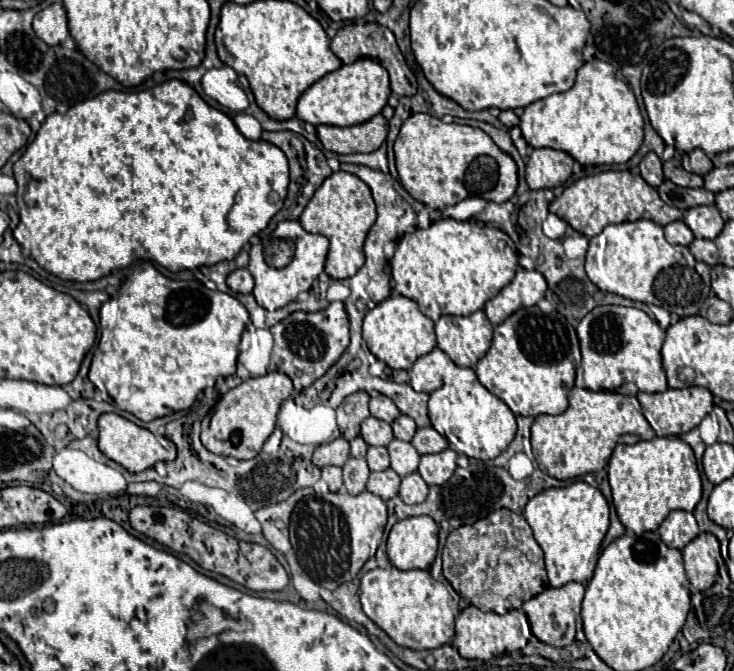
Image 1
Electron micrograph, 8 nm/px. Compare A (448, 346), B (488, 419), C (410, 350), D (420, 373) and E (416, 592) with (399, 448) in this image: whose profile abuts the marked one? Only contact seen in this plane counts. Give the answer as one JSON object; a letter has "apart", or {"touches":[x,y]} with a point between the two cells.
{"A":"apart","B":"apart","C":"apart","D":"apart","E":"apart"}

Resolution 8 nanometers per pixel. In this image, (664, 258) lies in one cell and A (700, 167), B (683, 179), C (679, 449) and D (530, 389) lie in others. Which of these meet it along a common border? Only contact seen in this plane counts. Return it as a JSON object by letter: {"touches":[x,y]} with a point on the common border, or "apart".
{"A":"apart","B":"apart","C":"apart","D":"apart"}

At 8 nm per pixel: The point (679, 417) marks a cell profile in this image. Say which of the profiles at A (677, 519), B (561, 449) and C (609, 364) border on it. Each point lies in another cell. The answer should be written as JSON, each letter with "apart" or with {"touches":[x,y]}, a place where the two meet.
{"A":"apart","B":{"touches":[644,416]},"C":{"touches":[652,392]}}

